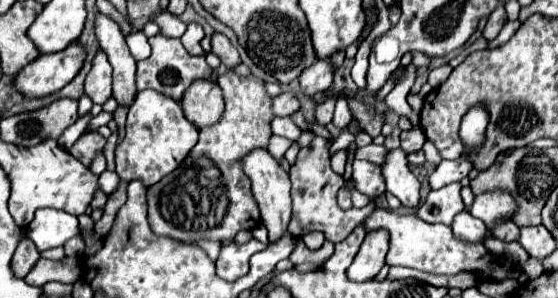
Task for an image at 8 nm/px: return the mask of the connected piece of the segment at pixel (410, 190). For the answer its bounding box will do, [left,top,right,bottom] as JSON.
[382,149,420,207]

